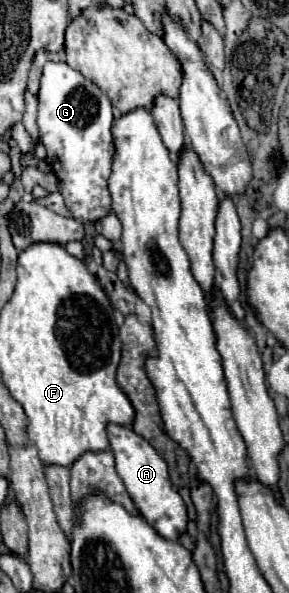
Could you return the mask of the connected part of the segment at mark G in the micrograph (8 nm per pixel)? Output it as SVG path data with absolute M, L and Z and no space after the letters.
M47 61L43 67L41 87L37 93L39 99L39 141L47 149L45 161L51 165L53 173L59 179L59 191L69 207L71 215L79 221L95 223L103 215L111 213L111 195L107 191L107 177L111 173L111 159L113 159L113 139L111 139L111 121L113 121L113 107L109 97L89 79L85 79L79 71L71 69L65 61Z

